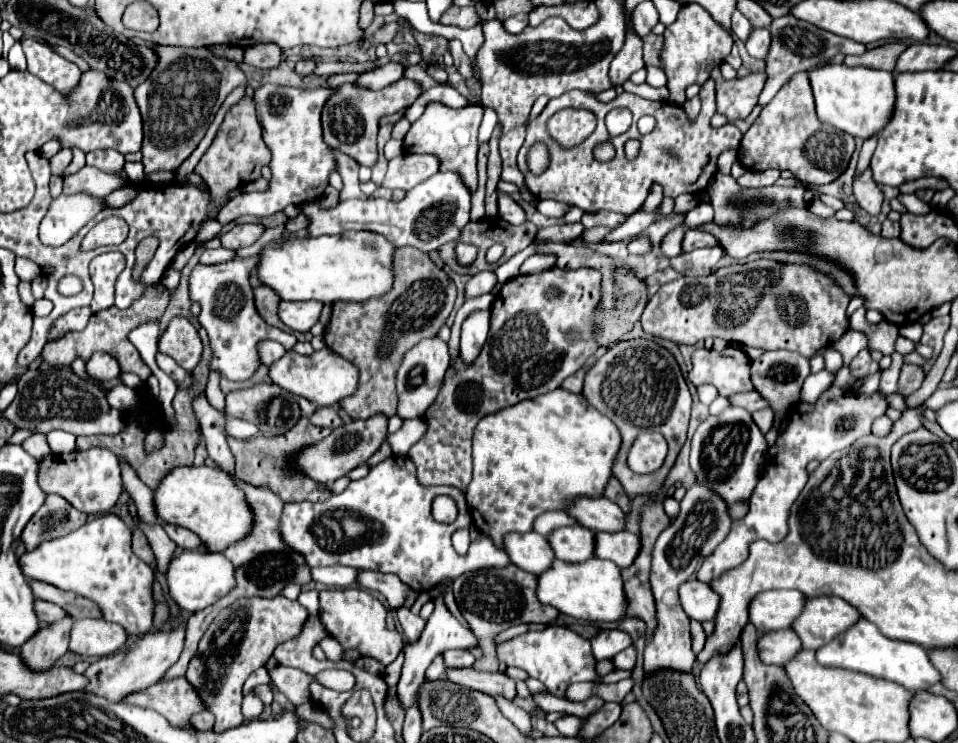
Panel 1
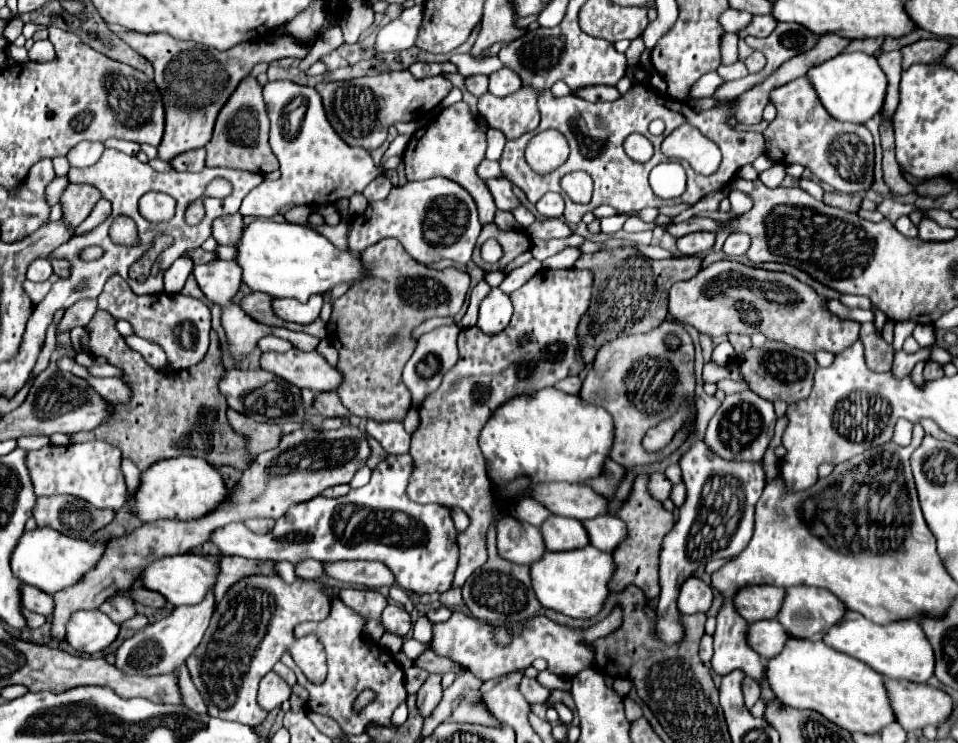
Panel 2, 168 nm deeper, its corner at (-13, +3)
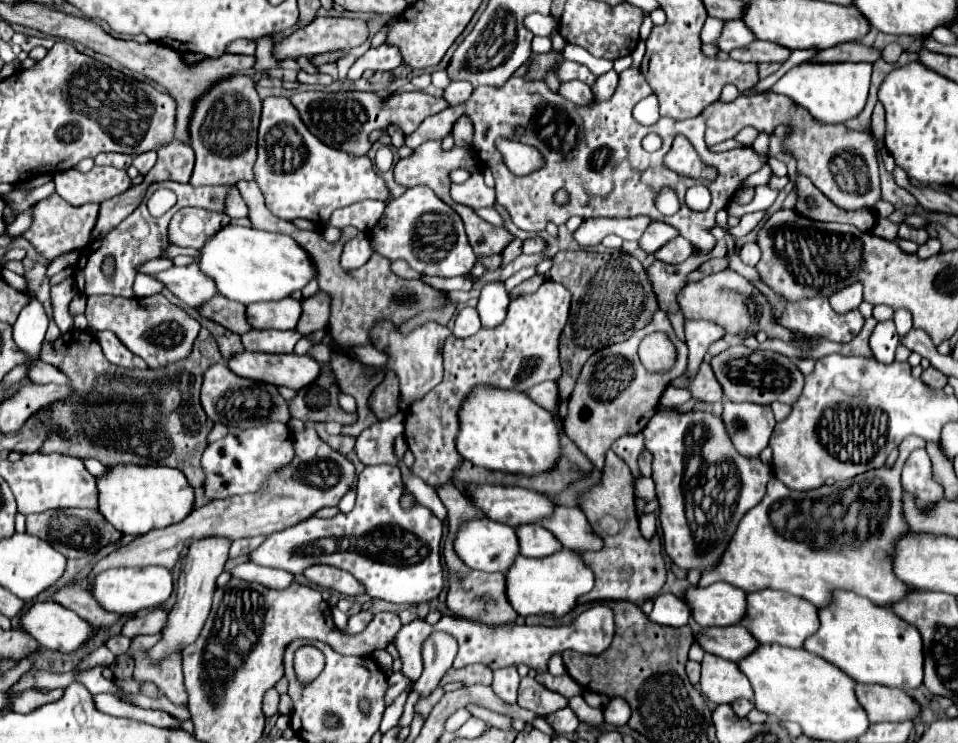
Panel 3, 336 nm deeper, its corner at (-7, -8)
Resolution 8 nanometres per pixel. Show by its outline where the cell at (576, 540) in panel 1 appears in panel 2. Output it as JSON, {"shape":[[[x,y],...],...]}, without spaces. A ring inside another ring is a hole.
{"shape":[[[551,515],[543,525],[541,533],[549,551],[573,551],[589,545],[587,531],[581,521]]]}

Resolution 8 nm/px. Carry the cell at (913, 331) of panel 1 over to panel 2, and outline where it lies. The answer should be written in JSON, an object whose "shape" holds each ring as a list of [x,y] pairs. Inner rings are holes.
{"shape":[[[917,325],[913,331],[913,337],[921,347],[929,347],[935,341],[935,327],[933,325]]]}

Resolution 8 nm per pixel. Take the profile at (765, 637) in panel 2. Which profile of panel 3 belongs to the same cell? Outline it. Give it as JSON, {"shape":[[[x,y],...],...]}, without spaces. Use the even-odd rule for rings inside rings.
{"shape":[[[739,624],[725,628],[703,628],[699,634],[695,634],[695,642],[705,652],[733,662],[751,654],[759,646],[759,642],[755,642],[753,636]]]}

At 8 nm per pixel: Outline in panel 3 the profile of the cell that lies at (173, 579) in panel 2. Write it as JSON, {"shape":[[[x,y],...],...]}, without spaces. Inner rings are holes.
{"shape":[[[145,566],[145,568],[111,568],[93,576],[87,584],[93,598],[101,608],[115,614],[137,614],[139,610],[151,610],[165,604],[173,592],[173,576],[163,566]]]}

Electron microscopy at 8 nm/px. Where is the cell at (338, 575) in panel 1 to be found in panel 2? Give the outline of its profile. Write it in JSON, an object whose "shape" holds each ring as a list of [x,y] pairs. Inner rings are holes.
{"shape":[[[309,559],[309,561],[303,561],[301,565],[295,567],[297,569],[297,575],[299,577],[305,577],[305,579],[319,579],[319,577],[325,577],[325,563],[321,561],[315,561],[315,559]]]}

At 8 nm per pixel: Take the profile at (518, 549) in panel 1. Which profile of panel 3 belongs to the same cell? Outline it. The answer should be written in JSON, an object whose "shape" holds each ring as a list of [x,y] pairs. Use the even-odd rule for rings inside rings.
{"shape":[[[473,518],[459,526],[453,540],[453,550],[459,556],[459,560],[469,568],[475,568],[481,572],[507,572],[515,556],[519,554],[519,542],[511,526],[493,522],[487,518]]]}

